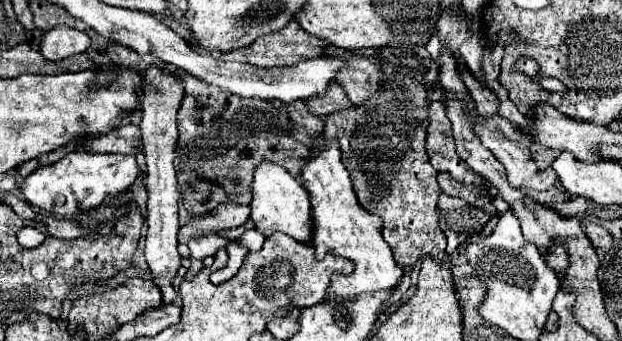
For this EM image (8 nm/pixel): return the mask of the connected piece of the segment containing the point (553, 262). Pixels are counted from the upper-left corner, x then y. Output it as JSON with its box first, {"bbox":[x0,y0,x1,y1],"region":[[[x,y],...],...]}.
{"bbox":[544,245,568,278],"region":[[[556,245],[556,249],[552,249],[550,253],[544,255],[544,259],[546,259],[546,263],[554,269],[557,275],[562,278],[566,267],[568,267],[568,257],[566,257],[564,247],[558,247],[558,245]]]}

